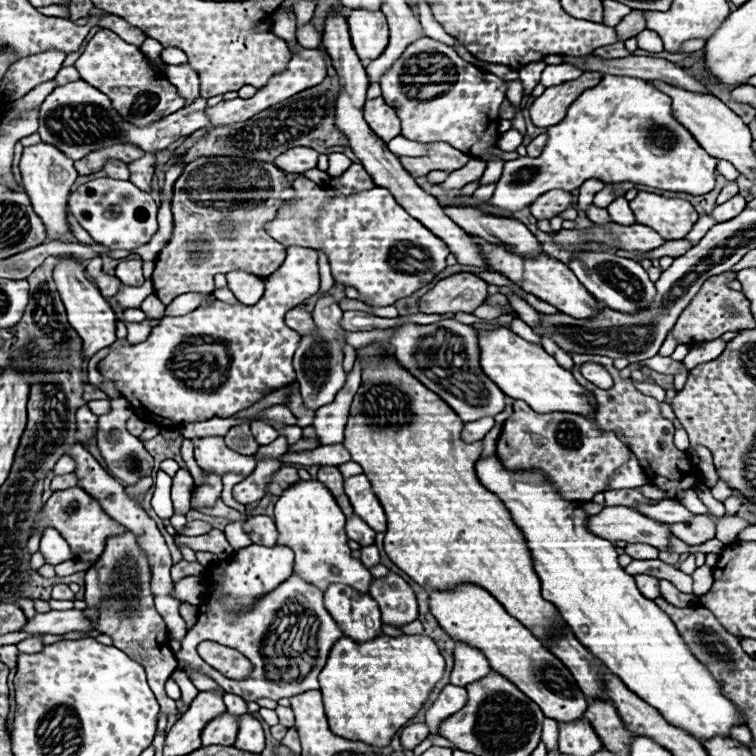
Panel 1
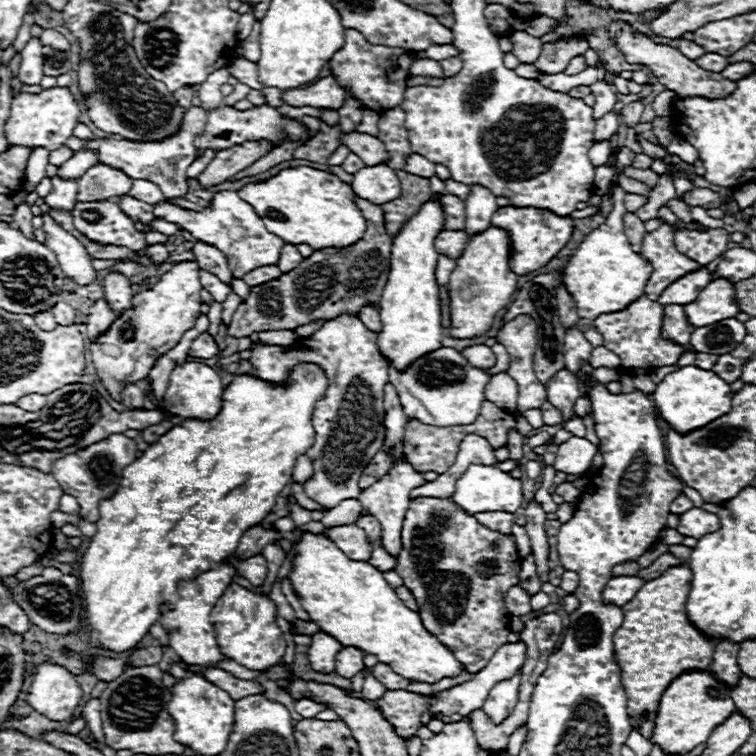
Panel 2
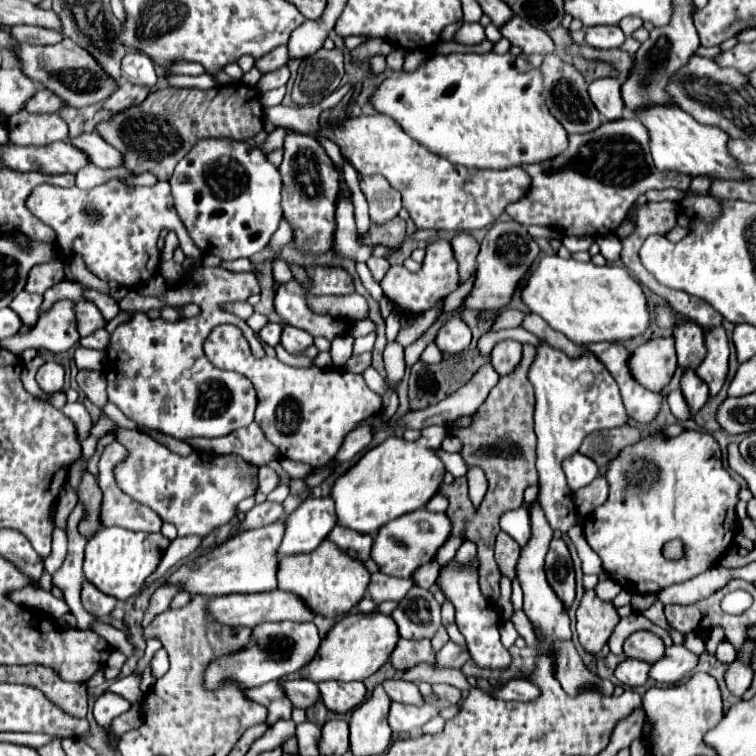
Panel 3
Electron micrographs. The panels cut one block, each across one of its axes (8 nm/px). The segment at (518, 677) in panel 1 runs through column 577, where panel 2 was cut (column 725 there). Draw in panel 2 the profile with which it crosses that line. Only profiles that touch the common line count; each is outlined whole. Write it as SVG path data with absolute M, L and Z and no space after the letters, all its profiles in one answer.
M688 670L674 678L660 698L658 718L650 742L660 744L668 754L686 754L698 744L706 742L710 732L736 712L736 704L724 694L724 684L718 682L710 670Z

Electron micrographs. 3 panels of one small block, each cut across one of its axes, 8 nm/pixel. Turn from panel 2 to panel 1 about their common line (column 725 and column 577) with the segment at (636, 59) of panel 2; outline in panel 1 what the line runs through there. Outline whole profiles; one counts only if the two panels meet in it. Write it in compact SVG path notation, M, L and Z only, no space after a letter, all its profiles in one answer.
M584 72L576 80L562 82L558 86L546 88L544 96L536 98L532 102L532 106L530 106L532 122L536 126L542 126L542 128L558 124L566 116L566 110L568 110L570 102L574 102L574 98L578 98L578 94L582 94L584 90L596 86L600 80L602 80L602 74L598 74L598 72Z

